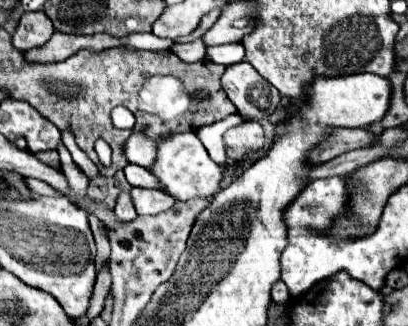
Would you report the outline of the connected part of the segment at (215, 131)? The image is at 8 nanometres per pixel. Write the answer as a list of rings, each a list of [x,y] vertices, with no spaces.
[[[229,115],[227,119],[223,121],[217,121],[213,125],[207,125],[207,127],[199,127],[195,133],[197,137],[201,139],[201,143],[205,145],[209,157],[213,161],[217,161],[219,165],[225,165],[227,161],[227,155],[225,155],[225,143],[223,143],[223,133],[227,129],[231,129],[233,125],[237,125],[237,117]]]

